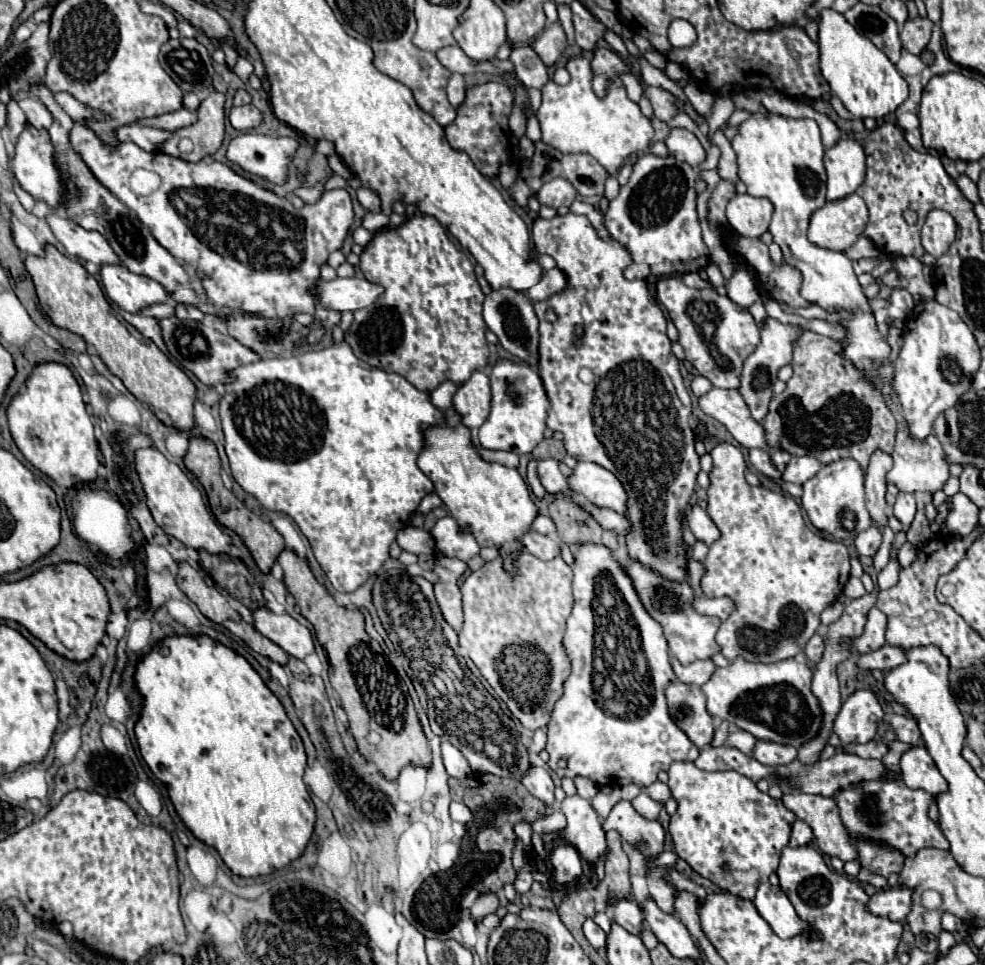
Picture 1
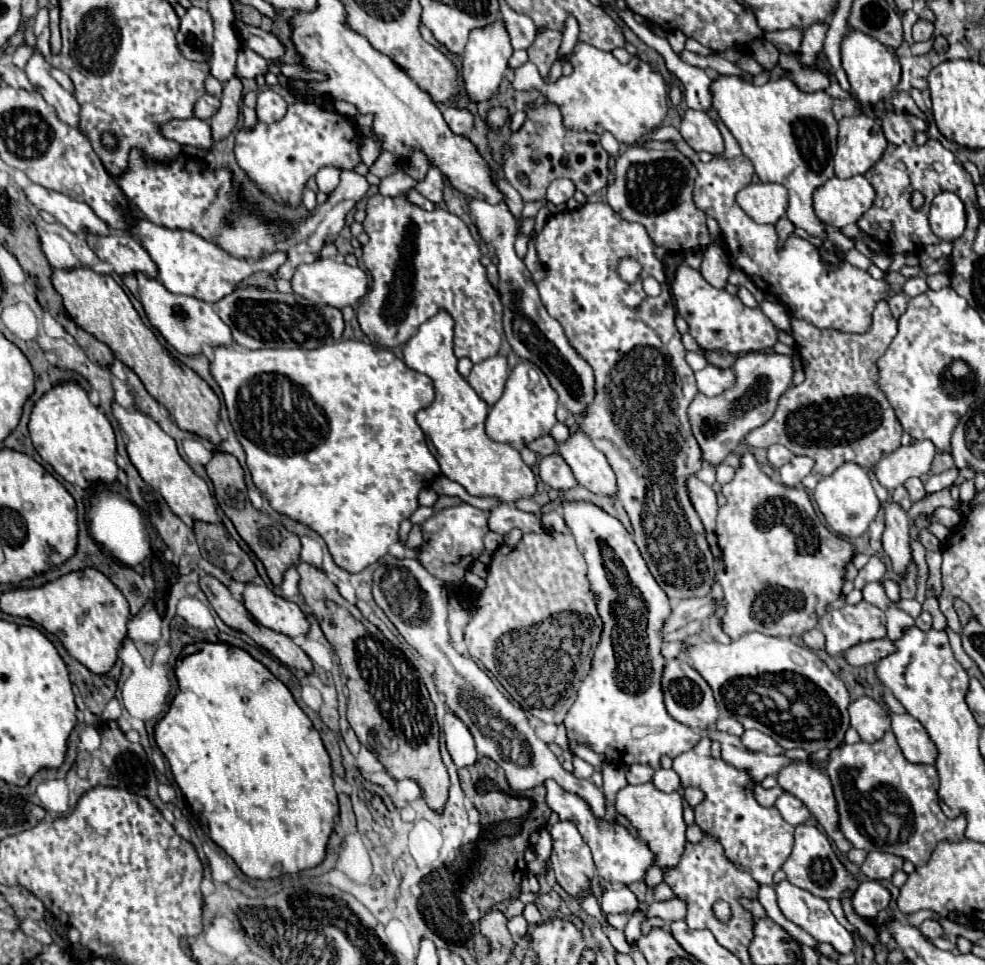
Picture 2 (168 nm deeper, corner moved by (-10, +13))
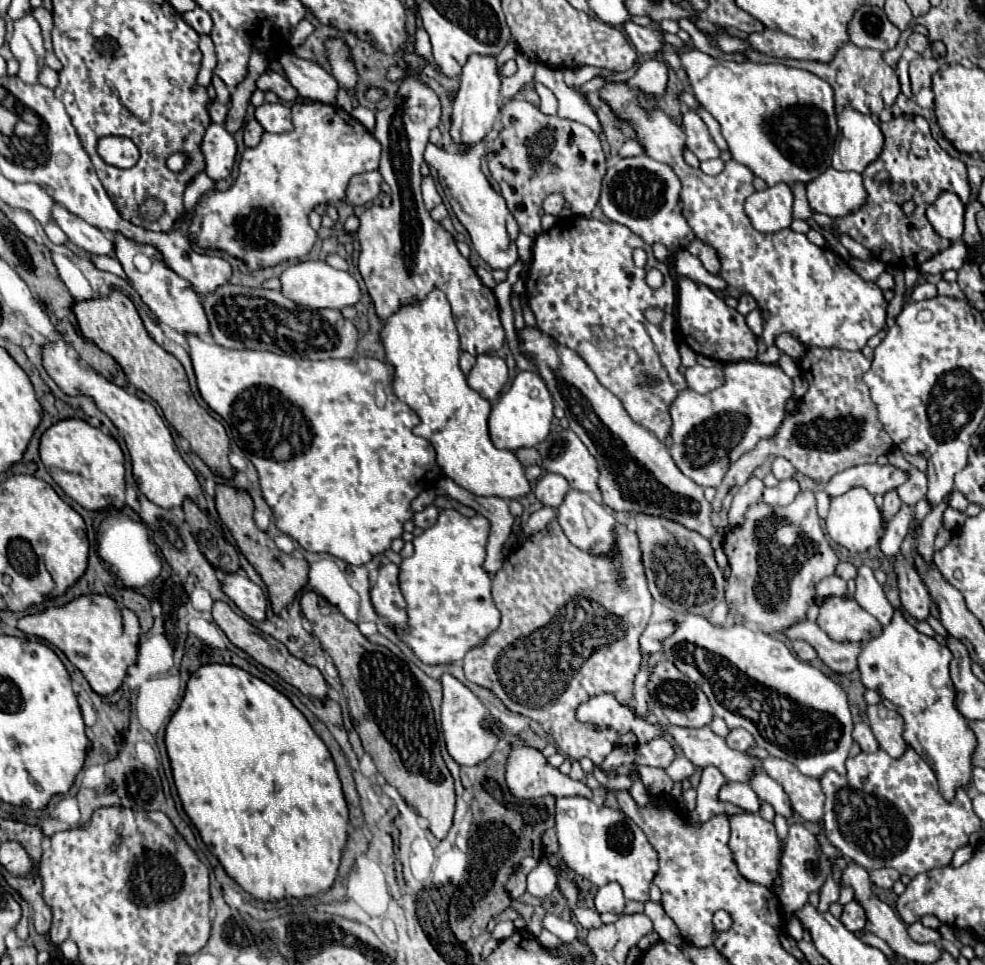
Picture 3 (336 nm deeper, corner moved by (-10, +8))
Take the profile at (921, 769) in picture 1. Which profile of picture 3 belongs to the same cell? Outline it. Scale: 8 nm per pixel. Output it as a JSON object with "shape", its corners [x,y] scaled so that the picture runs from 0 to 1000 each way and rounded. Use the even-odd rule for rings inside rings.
{"shape":[[[890,728],[890,731],[880,731],[880,743],[894,776],[898,776],[905,784],[915,784],[921,774],[915,762],[917,760],[915,741],[907,739],[905,735],[898,735],[896,728]]]}

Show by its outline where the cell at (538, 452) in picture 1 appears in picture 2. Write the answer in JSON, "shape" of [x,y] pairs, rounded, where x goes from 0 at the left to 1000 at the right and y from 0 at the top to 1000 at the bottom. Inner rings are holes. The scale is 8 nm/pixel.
{"shape":[[[557,450],[557,452],[549,452],[549,454],[541,456],[541,458],[537,460],[537,464],[539,464],[541,468],[545,468],[545,470],[555,473],[555,470],[563,470],[563,468],[565,468],[565,458],[563,458],[563,454]]]}

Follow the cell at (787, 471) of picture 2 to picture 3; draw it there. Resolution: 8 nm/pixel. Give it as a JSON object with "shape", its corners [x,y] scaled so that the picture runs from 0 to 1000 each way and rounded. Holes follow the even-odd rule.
{"shape":[[[799,496],[799,498],[793,498],[789,505],[777,507],[775,521],[779,521],[779,523],[801,523],[809,511],[811,511],[811,501],[807,496]]]}

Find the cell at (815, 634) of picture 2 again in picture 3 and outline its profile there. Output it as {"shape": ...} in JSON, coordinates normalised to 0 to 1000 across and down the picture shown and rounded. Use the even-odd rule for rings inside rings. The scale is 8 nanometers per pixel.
{"shape":[[[805,664],[805,677],[807,677],[813,685],[825,685],[825,683],[829,681],[827,673],[825,673],[821,666],[817,666],[817,664]]]}

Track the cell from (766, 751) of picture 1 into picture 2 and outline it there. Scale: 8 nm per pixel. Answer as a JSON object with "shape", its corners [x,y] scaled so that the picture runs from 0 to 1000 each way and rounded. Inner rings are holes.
{"shape":[[[756,756],[752,767],[760,777],[771,777],[771,779],[781,779],[781,781],[797,781],[797,775],[793,775],[783,763],[777,763],[771,756]]]}

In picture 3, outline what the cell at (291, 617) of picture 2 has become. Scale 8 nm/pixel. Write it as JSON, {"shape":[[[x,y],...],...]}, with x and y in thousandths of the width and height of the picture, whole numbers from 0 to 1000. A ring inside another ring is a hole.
{"shape":[[[228,594],[224,602],[226,615],[255,641],[269,641],[269,615],[247,594]]]}

